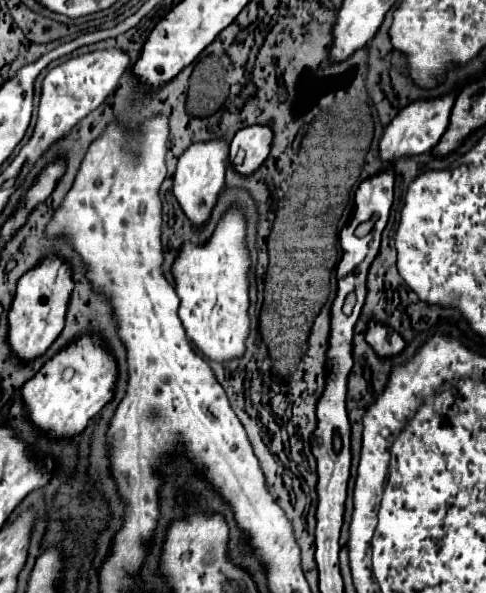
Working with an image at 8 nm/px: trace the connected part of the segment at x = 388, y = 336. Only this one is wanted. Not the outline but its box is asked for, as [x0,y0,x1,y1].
[367,322,405,358]

